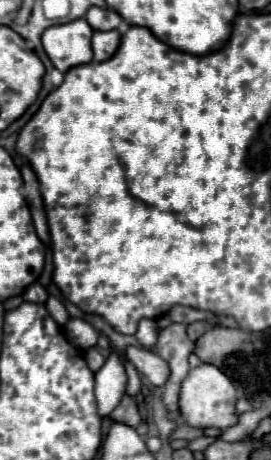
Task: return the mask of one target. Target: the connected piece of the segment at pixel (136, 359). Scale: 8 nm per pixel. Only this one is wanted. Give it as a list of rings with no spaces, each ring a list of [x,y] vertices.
[[[129,346],[127,358],[139,370],[139,374],[143,374],[153,386],[165,386],[165,382],[169,378],[169,364],[159,354],[145,350],[141,346],[139,348]]]

